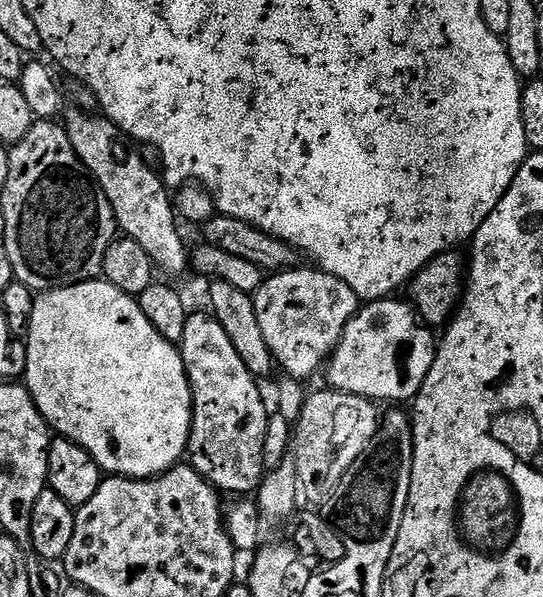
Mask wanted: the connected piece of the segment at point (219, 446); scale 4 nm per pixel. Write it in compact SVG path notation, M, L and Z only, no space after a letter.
M193 311L189 315L186 330L178 341L192 387L192 432L187 455L191 467L217 489L252 494L266 475L264 439L270 409L264 405L257 377L242 362L230 334L215 316L204 312Z

